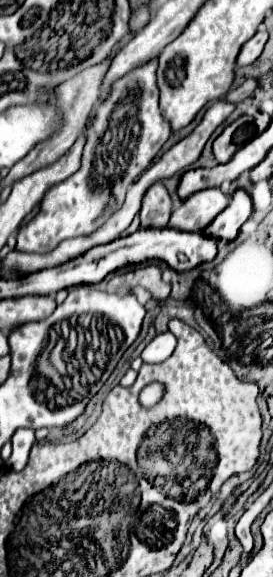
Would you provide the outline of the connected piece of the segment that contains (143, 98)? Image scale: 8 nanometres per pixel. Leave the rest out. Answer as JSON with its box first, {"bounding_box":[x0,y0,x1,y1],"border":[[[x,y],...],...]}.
{"bounding_box":[16,61,170,253],"border":[[[152,61],[130,71],[120,83],[116,83],[116,87],[112,87],[112,95],[98,109],[94,123],[88,127],[82,167],[48,189],[36,217],[18,229],[16,251],[48,253],[64,239],[94,233],[122,207],[128,187],[146,171],[168,137],[170,127],[164,123],[158,109],[156,61]]]}

